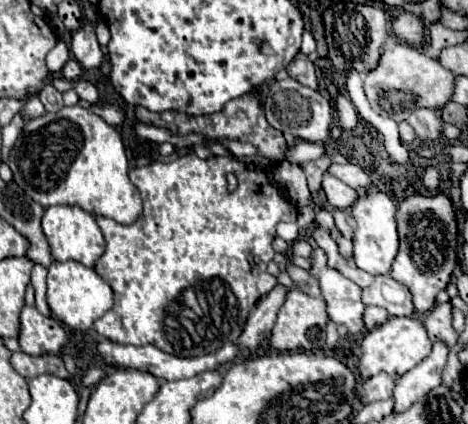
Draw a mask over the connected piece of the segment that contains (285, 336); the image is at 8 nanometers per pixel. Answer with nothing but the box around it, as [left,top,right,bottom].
[271,287,327,353]

